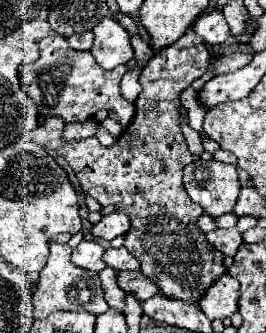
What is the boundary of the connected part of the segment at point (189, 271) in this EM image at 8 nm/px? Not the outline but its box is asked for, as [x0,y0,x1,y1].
[27,26,227,306]

